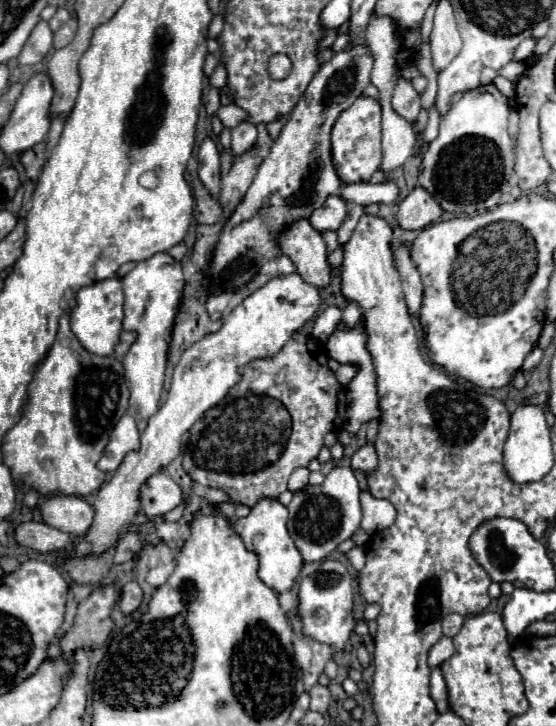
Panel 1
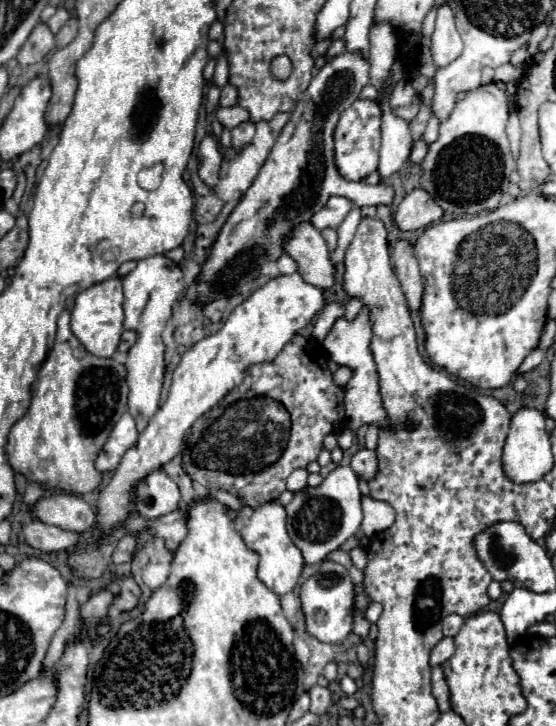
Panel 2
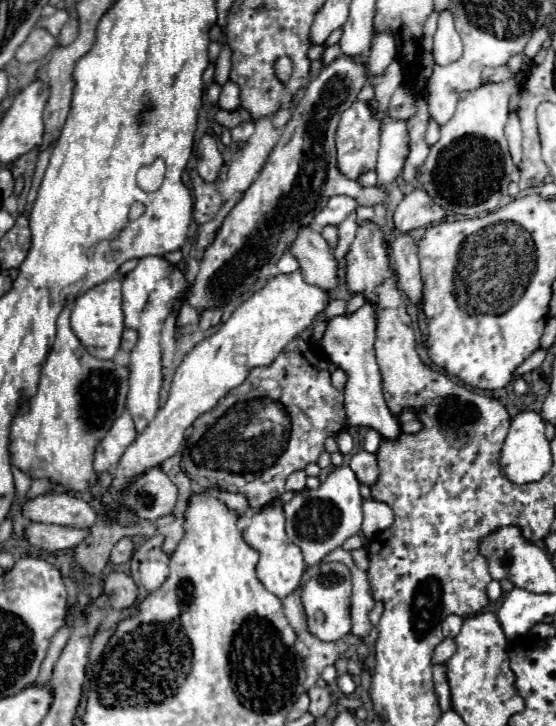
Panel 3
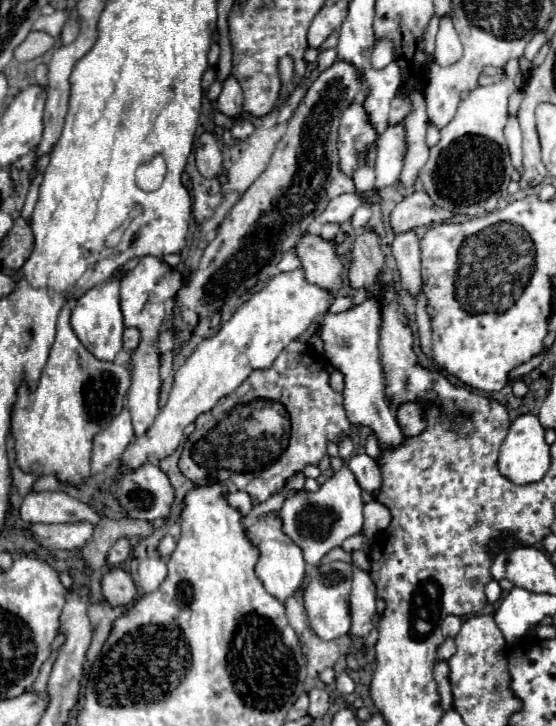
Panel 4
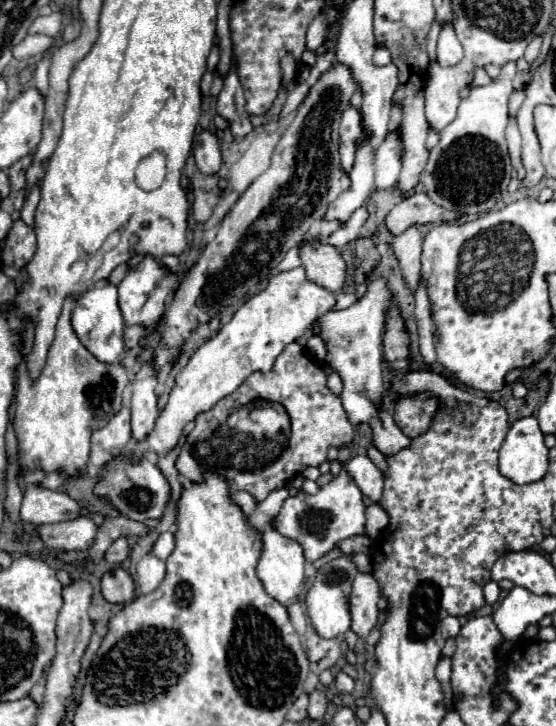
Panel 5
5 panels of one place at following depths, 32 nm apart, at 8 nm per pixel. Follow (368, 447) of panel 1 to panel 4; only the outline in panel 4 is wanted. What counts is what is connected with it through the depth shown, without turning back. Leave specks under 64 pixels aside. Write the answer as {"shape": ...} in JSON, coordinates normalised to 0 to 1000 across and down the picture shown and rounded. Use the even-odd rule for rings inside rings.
{"shape":[[[640,625],[629,631],[626,645],[640,656],[640,664],[647,667],[647,672],[658,672],[665,680],[673,680],[683,672],[687,653],[683,653],[683,645],[669,628]]]}

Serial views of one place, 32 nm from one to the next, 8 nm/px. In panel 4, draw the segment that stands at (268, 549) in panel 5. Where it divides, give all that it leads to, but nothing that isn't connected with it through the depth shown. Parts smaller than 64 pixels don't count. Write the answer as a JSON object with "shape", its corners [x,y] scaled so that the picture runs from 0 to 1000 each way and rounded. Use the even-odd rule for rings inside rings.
{"shape":[[[489,705],[482,708],[475,716],[460,716],[446,730],[446,744],[468,758],[468,785],[460,785],[460,793],[468,796],[468,802],[475,804],[475,810],[496,821],[504,829],[511,829],[514,824],[522,824],[543,804],[547,796],[547,769],[543,769],[543,758],[511,736],[507,730],[507,716],[504,716],[504,705]]]}

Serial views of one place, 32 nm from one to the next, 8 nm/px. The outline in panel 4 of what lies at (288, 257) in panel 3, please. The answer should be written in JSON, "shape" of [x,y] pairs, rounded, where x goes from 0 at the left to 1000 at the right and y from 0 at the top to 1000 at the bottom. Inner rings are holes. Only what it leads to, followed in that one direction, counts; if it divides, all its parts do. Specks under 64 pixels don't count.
{"shape":[[[522,344],[522,347],[514,347],[514,350],[511,350],[511,355],[504,358],[500,372],[504,372],[504,375],[525,375],[525,372],[532,372],[536,366],[540,366],[540,358],[532,355],[529,344]]]}

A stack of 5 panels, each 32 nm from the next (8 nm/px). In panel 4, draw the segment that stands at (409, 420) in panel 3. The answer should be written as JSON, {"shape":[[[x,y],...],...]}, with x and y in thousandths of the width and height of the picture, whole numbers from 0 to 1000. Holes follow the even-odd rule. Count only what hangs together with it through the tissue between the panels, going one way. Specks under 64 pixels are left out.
{"shape":[[[745,554],[719,559],[716,567],[712,567],[712,579],[716,579],[716,584],[719,584],[719,590],[730,601],[748,601],[766,590],[763,559],[745,556]]]}

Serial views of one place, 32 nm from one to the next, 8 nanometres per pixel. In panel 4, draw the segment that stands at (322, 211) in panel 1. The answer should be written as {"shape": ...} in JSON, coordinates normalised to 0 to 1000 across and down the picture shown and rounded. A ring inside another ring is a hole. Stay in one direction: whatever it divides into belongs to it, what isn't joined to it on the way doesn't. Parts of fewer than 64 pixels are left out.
{"shape":[[[612,267],[604,273],[597,273],[590,278],[590,287],[568,300],[576,309],[590,309],[590,306],[601,306],[601,309],[615,309],[619,303],[626,303],[637,289],[647,284],[647,270],[644,267]]]}

